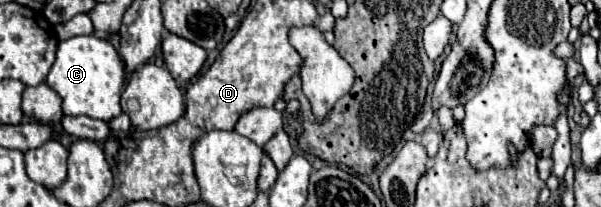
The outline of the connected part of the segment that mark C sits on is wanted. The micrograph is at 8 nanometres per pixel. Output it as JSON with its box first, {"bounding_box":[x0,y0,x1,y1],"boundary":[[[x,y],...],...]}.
{"bounding_box":[47,34,125,122],"boundary":[[[89,34],[59,42],[57,60],[47,76],[47,84],[63,98],[63,112],[67,116],[89,116],[107,122],[121,114],[119,98],[125,78],[125,62],[117,48],[109,40]]]}

